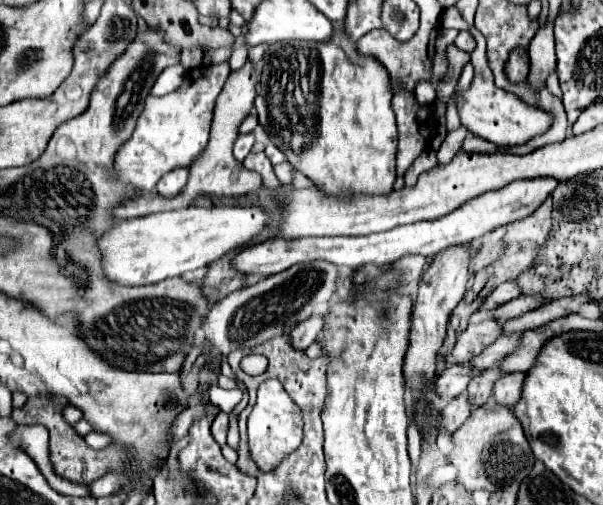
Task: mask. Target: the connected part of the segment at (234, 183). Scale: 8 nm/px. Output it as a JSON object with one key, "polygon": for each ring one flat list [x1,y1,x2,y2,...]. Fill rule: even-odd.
{"polygon":[[247,60,243,68,233,70,225,82,223,92,219,94,217,102,215,102,213,126,211,126,211,140,205,148,205,152,193,162,191,172,189,172,189,182,185,186,185,190,171,200,165,200,161,196,155,198,133,198,123,202,121,206,115,208,115,216,117,218,135,218,135,216,145,216,145,214,153,214,153,212,163,212,163,210,177,210,177,208,185,208,189,204,193,204,195,196,199,194,215,194,215,196,239,196,239,194,247,194,253,190,261,188,261,176,253,174,253,170,245,170,241,162,233,160,233,142,239,136,239,126,241,122,247,118,249,110,254,107,255,96,257,96,257,72,253,68,253,64]]}

